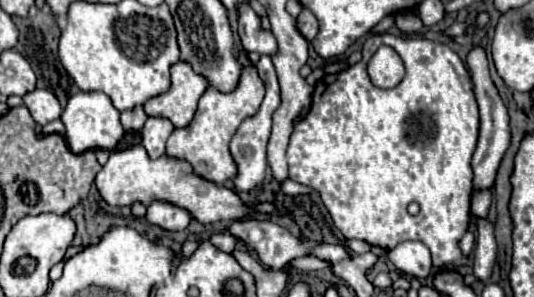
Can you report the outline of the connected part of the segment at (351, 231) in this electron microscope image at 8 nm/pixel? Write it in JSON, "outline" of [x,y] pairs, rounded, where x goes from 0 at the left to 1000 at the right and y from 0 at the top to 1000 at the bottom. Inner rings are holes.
{"outline":[[[715,111],[715,118],[689,125],[689,138],[678,158],[678,205],[674,212],[637,239],[633,253],[622,253],[622,259],[610,253],[607,266],[599,266],[592,279],[581,380],[551,421],[551,448],[543,461],[543,488],[539,488],[539,508],[536,508],[536,542],[539,542],[539,562],[543,562],[543,603],[558,609],[558,616],[569,616],[569,623],[581,623],[584,636],[592,636],[599,650],[603,684],[610,690],[625,758],[637,771],[637,785],[648,805],[678,805],[678,811],[689,811],[693,825],[708,825],[708,832],[727,838],[727,845],[738,838],[745,818],[753,818],[760,805],[775,805],[775,811],[790,811],[805,838],[809,892],[816,906],[831,899],[831,892],[873,892],[876,865],[861,845],[858,811],[865,805],[865,791],[873,785],[876,751],[880,751],[880,657],[884,657],[884,596],[888,596],[888,582],[884,582],[884,522],[888,522],[888,502],[891,502],[891,481],[895,481],[895,441],[899,441],[895,347],[891,347],[891,327],[888,327],[888,286],[884,286],[880,246],[876,246],[873,219],[865,212],[865,199],[831,145],[813,145],[813,138],[801,138],[801,131],[753,131],[753,125],[734,118],[734,111]],[[712,152],[734,158],[753,192],[753,205],[760,219],[760,253],[749,273],[749,286],[738,293],[738,300],[700,293],[700,279],[693,273],[693,259],[685,246],[685,219],[693,205],[693,192],[708,172]],[[768,684],[787,690],[783,724],[764,717],[760,697]]]}

